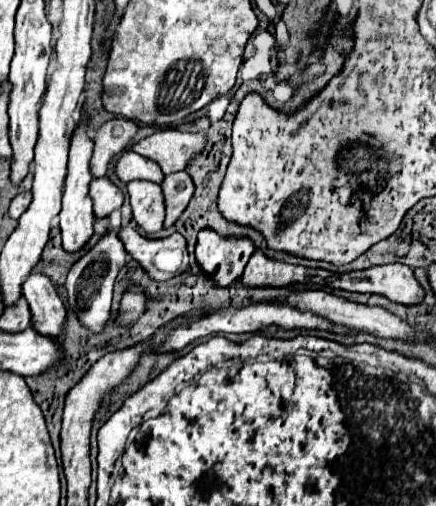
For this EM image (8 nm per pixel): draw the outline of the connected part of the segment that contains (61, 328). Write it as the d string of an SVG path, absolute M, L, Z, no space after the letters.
M38 273L28 275L22 295L32 313L32 329L44 337L60 339L66 331L66 307L50 279Z

